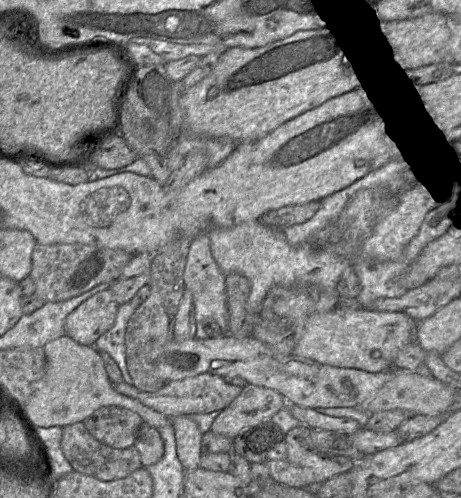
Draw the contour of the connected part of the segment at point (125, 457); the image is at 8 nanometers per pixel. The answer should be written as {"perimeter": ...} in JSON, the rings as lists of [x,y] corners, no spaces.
{"perimeter":[[[82,422],[63,427],[60,445],[73,471],[100,481],[121,479],[142,467],[140,453],[134,445],[125,449],[114,449],[106,446],[96,440]]]}

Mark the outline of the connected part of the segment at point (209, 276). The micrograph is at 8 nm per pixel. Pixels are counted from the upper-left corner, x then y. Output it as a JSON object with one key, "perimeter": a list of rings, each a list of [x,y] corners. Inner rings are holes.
{"perimeter":[[[201,233],[190,243],[188,249],[185,270],[183,274],[184,290],[190,290],[193,295],[194,314],[196,319],[196,333],[198,339],[209,338],[208,333],[203,328],[205,320],[213,320],[220,329],[220,335],[224,336],[228,328],[228,315],[225,275],[215,262],[207,233]]]}

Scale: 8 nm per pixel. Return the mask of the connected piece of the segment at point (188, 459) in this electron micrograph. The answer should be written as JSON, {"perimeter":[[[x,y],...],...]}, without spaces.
{"perimeter":[[[187,415],[171,419],[175,433],[177,457],[184,471],[198,467],[203,433],[198,424]]]}

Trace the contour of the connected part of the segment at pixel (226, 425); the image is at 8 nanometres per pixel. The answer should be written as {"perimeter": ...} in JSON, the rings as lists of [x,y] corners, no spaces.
{"perimeter":[[[246,384],[240,394],[220,411],[209,431],[233,439],[242,430],[269,421],[287,406],[285,398],[277,391]]]}

